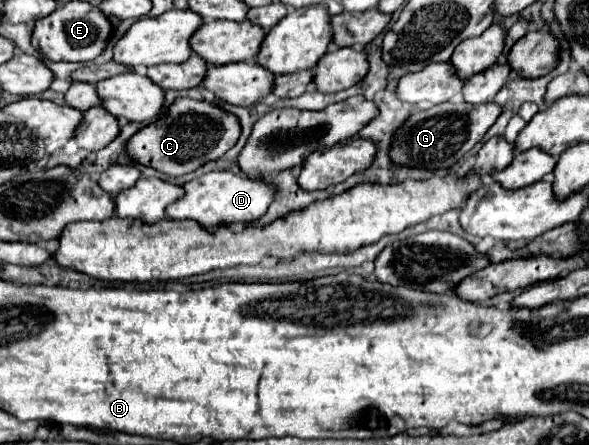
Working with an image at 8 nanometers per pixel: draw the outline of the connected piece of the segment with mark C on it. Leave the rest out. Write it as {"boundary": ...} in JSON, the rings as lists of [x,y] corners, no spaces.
{"boundary":[[[178,98],[160,120],[148,124],[136,132],[128,144],[126,154],[144,166],[152,166],[168,176],[184,176],[194,172],[198,166],[204,166],[210,160],[222,158],[240,138],[242,126],[238,118],[218,104],[208,104],[204,100]]]}

